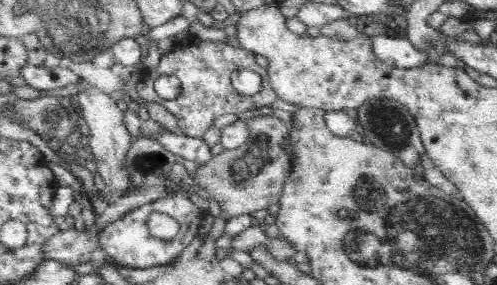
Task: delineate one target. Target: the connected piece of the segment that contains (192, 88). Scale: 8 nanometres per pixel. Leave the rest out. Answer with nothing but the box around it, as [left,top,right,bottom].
[136,35,278,139]

